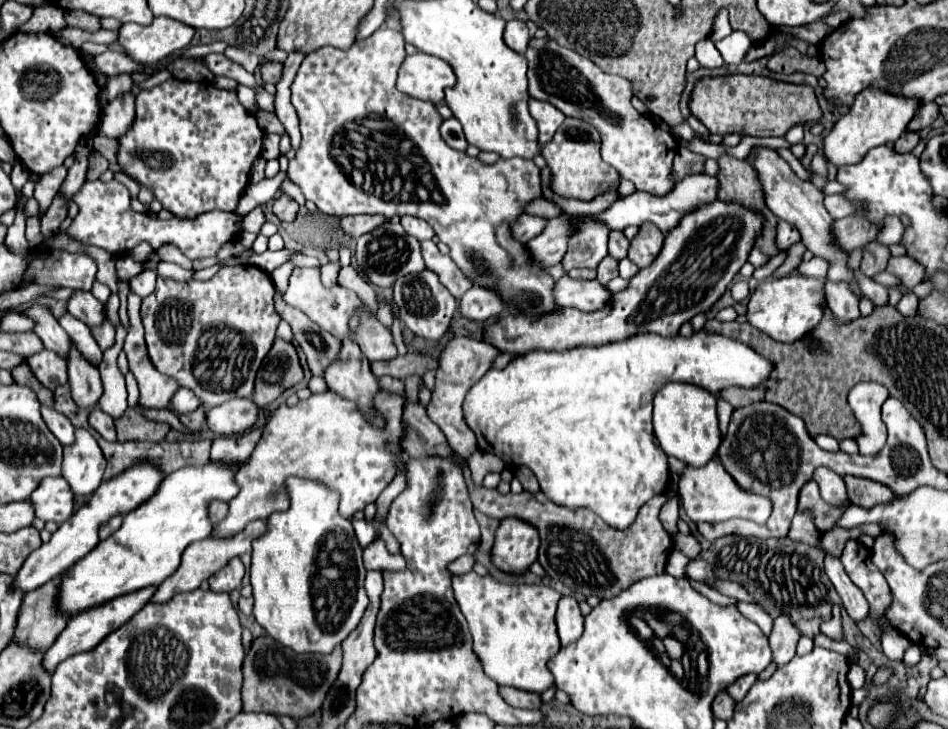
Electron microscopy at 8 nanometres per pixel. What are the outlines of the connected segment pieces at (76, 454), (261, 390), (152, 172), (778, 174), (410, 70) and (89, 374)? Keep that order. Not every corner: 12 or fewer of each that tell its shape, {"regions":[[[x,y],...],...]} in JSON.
{"regions":[[[77,429],[63,451],[73,495],[93,493],[105,457],[89,431]],[[277,337],[257,373],[253,401],[265,407],[299,381],[291,343]],[[235,91],[135,99],[119,167],[179,219],[235,211],[263,131]],[[753,147],[765,205],[863,297],[823,191],[769,147]],[[427,53],[407,55],[397,89],[441,103],[453,85],[449,63]],[[77,349],[69,353],[73,401],[91,411],[103,383],[97,367]]]}

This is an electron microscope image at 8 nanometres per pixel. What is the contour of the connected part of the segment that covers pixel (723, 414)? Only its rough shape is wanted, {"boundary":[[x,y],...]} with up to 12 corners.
{"boundary":[[723,398],[717,399],[719,429],[725,437],[734,408]]}

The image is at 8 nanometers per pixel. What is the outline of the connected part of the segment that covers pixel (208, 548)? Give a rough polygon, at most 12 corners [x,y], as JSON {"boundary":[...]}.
{"boundary":[[251,531],[189,545],[151,603],[197,589],[251,551]]}

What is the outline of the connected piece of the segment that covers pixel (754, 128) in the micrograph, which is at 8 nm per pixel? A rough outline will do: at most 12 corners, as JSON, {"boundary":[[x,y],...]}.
{"boundary":[[697,79],[689,111],[721,135],[785,137],[821,119],[809,85]]}

